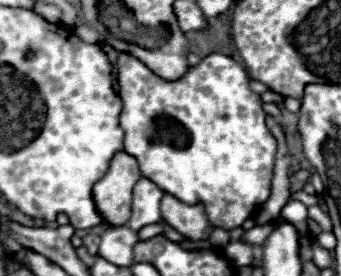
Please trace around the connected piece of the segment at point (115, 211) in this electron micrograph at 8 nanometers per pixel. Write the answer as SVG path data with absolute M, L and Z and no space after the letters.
M125 150L117 152L107 174L93 188L95 206L107 224L123 226L129 220L131 192L139 178L141 170L137 168L137 160L133 160Z

